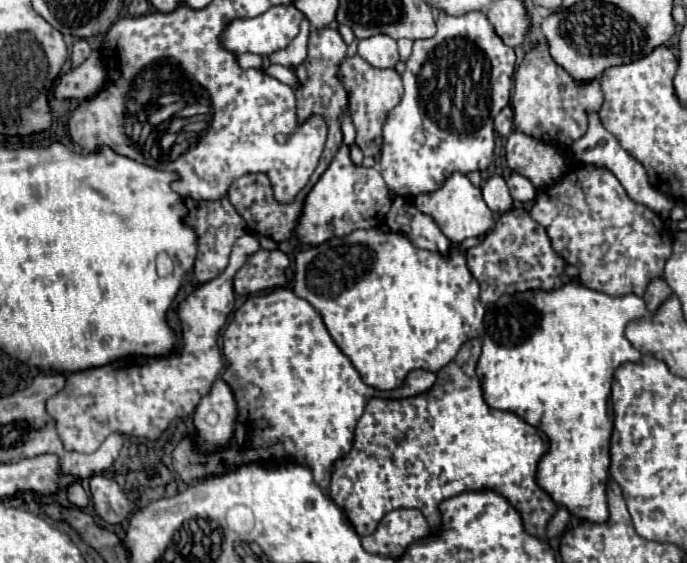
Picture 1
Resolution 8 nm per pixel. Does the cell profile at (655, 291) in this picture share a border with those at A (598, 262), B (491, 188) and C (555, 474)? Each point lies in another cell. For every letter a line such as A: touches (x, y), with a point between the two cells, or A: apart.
A: touches (649, 283)
B: apart
C: touches (646, 305)

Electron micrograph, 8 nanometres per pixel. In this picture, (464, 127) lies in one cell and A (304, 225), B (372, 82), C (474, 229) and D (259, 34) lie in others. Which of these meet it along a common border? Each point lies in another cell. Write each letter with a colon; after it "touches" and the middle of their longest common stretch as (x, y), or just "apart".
A: touches (383, 179)
B: touches (386, 116)
C: touches (442, 184)
D: apart

